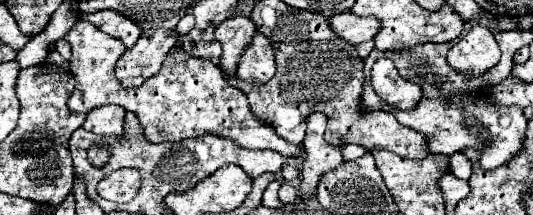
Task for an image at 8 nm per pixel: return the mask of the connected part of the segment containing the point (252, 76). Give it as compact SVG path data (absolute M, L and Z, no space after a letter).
M254 33L252 43L246 47L242 57L238 59L236 75L244 81L268 81L276 73L274 51L264 35Z

